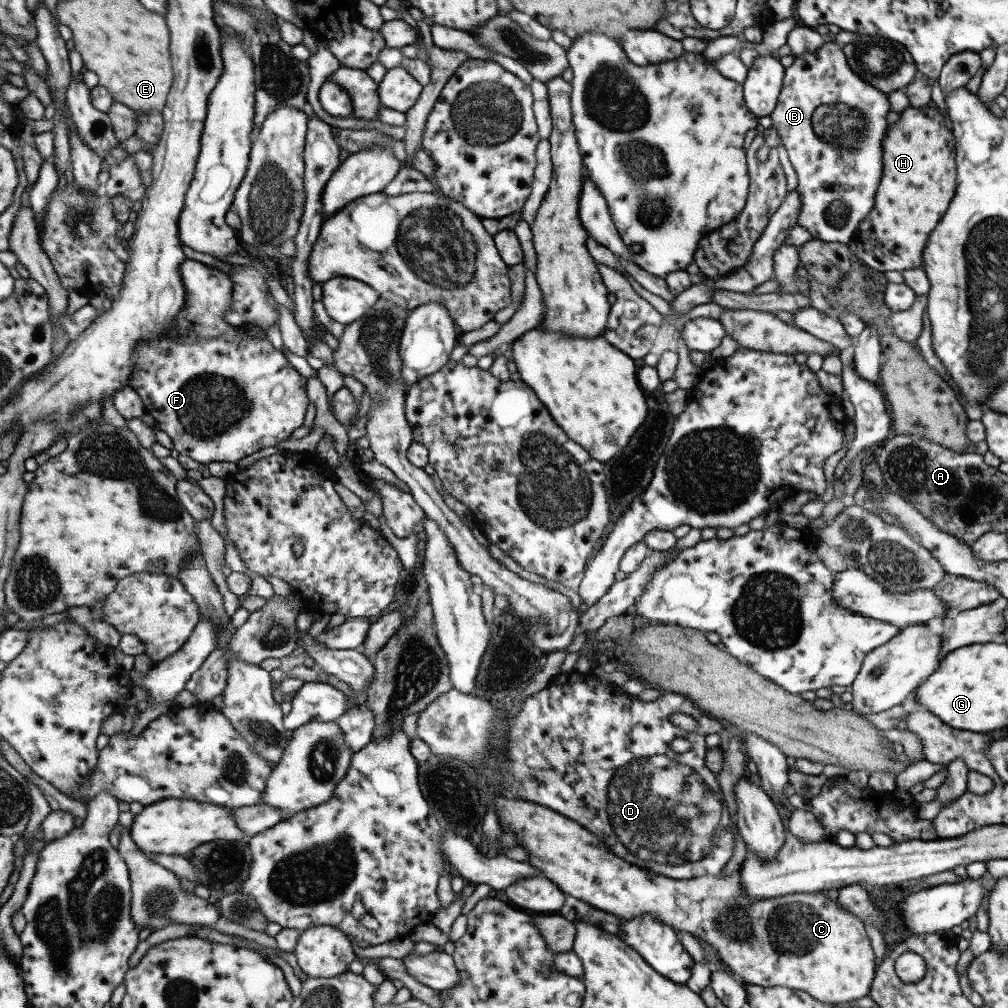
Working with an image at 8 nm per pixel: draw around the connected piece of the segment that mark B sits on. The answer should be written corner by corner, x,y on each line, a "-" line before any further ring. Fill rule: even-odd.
831,37
826,38
818,50
811,50
799,56
795,56
791,65
784,68
777,104
769,114
769,118
771,119
770,126
777,131
780,144
785,148
789,162
797,176
796,189
799,191
801,206
796,224
806,228
811,233
813,239
824,240
825,242
838,242
847,245
849,240
853,237
854,230
857,228
857,223
866,215
866,212
871,210
873,195
875,194
875,189
877,188
881,176
882,138
883,135
886,134
889,126
887,121
885,121
885,114
889,111
887,93
881,92
859,79
859,76
849,68
841,45
834,42

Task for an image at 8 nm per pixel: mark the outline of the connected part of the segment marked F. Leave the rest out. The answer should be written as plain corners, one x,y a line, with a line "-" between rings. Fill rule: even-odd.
185,259
181,264
179,265
179,272
180,277
182,281
182,285
184,288
184,302
179,308
179,312
177,312
176,318
173,319
173,325
171,325
171,329
169,331
165,331
165,333
161,333
160,336
154,336
154,338
148,338
148,340
139,340
139,343
133,347
133,368
132,370
132,376
130,376
130,380
128,380
128,386
131,387
142,400
143,406
144,406
144,412
148,413
151,418
153,418
153,426
159,427
161,431
167,434
167,436
171,440
171,444
173,445
172,448
175,448
177,450
178,454
181,454
181,456
189,456
191,460
195,460
195,462
200,462
201,464
207,465
209,462
234,462
236,464
241,464
244,461
247,461
248,459
253,458
255,455
259,455
261,453
265,453
267,448
273,447
277,445
281,440
285,440
287,437
290,437
293,430
296,428
299,428
299,426
302,425
304,414
305,414
305,408
307,406
307,403
309,402
308,396
306,395
306,378
304,376
301,376
295,369
291,367
291,364
287,361
287,358
283,356
283,353
280,351
277,351
273,349
273,346
268,342
268,340
264,338
253,338
252,336
243,335
241,334
241,337
236,337
235,328
233,326
226,324
222,320
222,315
224,312
231,311
231,307
229,307
229,302
231,302
231,281
229,281
228,276
226,273
223,273
222,271
219,271
219,269
215,269
214,267
207,266
203,263
200,263
199,261
195,261
193,259

